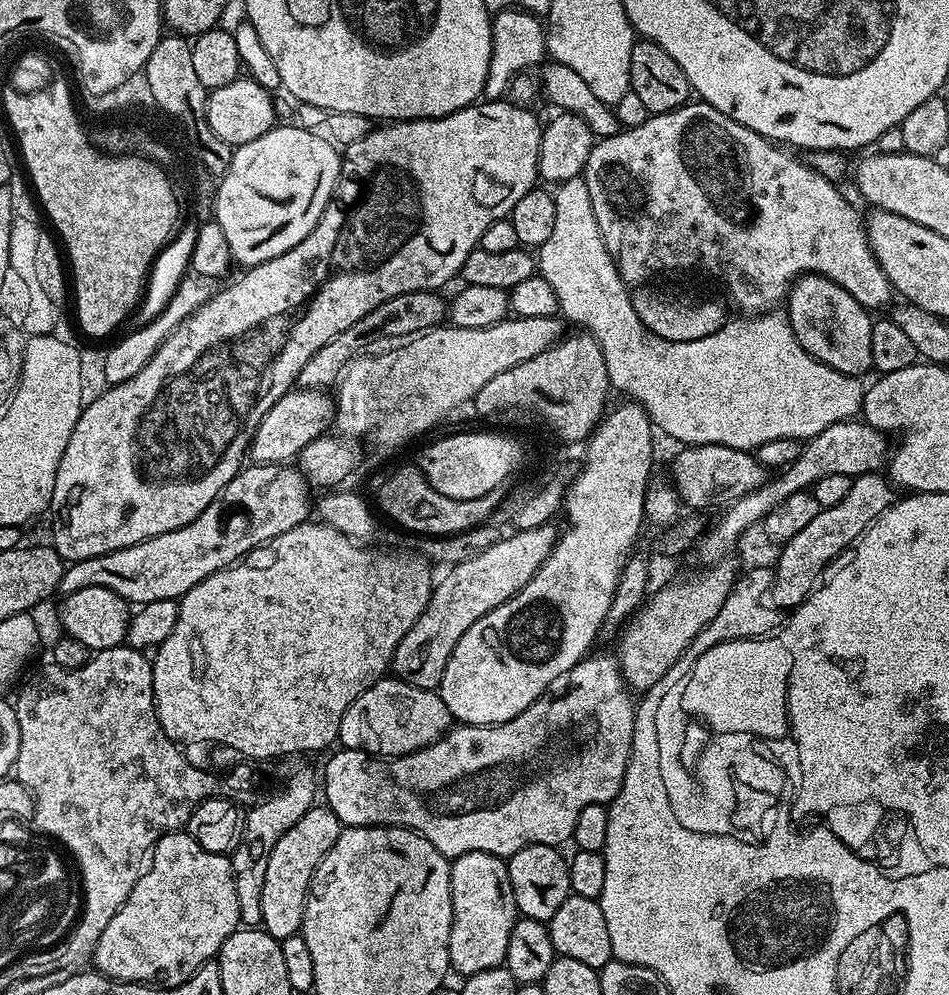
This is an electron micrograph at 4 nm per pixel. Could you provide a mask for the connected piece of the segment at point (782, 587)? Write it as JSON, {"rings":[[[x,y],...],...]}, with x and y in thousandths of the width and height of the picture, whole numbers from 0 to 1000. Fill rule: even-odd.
{"rings":[[[915,474],[899,481],[896,493],[891,501],[887,501],[887,505],[883,505],[883,509],[865,511],[862,521],[858,521],[849,533],[837,537],[837,541],[832,541],[832,545],[821,552],[818,575],[816,571],[811,583],[812,606],[819,612],[834,613],[856,598],[874,568],[886,562],[910,538],[911,533],[942,506],[940,494],[941,487],[930,477]]]}

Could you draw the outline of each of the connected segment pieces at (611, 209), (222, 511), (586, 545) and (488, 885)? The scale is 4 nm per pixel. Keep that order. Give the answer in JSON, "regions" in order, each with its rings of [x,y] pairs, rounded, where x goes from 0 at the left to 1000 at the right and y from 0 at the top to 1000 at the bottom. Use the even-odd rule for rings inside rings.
{"regions":[[[[726,103],[718,109],[711,109],[708,113],[684,116],[683,121],[677,123],[677,127],[660,129],[646,137],[629,140],[622,151],[622,159],[615,168],[613,180],[622,191],[626,219],[639,243],[639,251],[645,256],[647,267],[659,286],[679,287],[684,284],[683,280],[686,277],[691,277],[694,273],[725,273],[728,269],[734,269],[738,273],[747,273],[752,280],[760,281],[767,288],[767,297],[781,310],[781,315],[804,316],[827,305],[830,292],[835,290],[835,284],[842,277],[855,275],[869,277],[883,283],[883,287],[887,287],[887,291],[891,291],[891,295],[896,295],[896,299],[904,303],[909,310],[922,312],[922,310],[934,309],[935,311],[941,305],[942,290],[919,253],[915,242],[913,221],[908,213],[906,217],[905,211],[881,190],[884,188],[878,182],[866,179],[866,175],[859,173],[844,158],[842,161],[834,155],[839,156],[829,148],[819,147],[803,135],[773,123],[773,119],[752,111],[752,107],[741,103]]],[[[262,465],[254,470],[253,475],[232,493],[228,503],[221,505],[221,509],[217,509],[217,513],[213,513],[209,521],[204,521],[204,525],[188,533],[166,537],[141,549],[133,549],[129,553],[120,553],[90,563],[75,564],[65,577],[62,598],[73,599],[91,589],[107,589],[112,593],[120,593],[120,597],[124,597],[139,609],[172,603],[189,604],[190,600],[196,598],[201,591],[209,589],[209,585],[221,581],[221,577],[244,570],[254,561],[260,559],[267,551],[279,547],[281,543],[293,541],[295,537],[300,537],[303,533],[309,533],[323,524],[331,511],[330,504],[328,502],[325,504],[325,494],[327,495],[325,481],[319,478],[315,469],[307,465]]],[[[658,405],[662,406],[651,407],[646,414],[644,411],[620,439],[615,471],[600,485],[592,508],[593,518],[599,518],[599,532],[589,536],[586,550],[567,577],[563,577],[550,593],[529,605],[529,609],[504,621],[504,625],[483,641],[483,649],[478,649],[478,657],[474,657],[474,665],[470,665],[470,677],[466,677],[462,692],[477,725],[504,730],[537,726],[537,722],[546,722],[554,710],[563,707],[584,681],[596,677],[625,654],[624,646],[629,646],[653,575],[664,562],[665,551],[674,539],[674,530],[680,530],[679,497],[689,477],[687,422],[677,406]]],[[[492,856],[479,861],[475,870],[474,973],[477,978],[486,977],[486,982],[492,983],[531,969],[533,951],[537,951],[537,935],[542,935],[546,918],[535,870],[528,861]]]]}

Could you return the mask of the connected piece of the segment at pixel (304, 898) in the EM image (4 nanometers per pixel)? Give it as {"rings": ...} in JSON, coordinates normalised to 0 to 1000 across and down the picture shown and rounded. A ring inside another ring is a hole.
{"rings":[[[330,810],[293,842],[285,867],[280,869],[280,886],[276,889],[276,923],[274,929],[290,945],[297,946],[313,940],[320,931],[320,908],[325,906],[325,891],[334,870],[344,862],[348,850],[356,846],[360,829],[345,810]]]}

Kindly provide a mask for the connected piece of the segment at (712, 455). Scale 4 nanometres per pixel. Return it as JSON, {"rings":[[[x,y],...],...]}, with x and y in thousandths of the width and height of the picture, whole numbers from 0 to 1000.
{"rings":[[[731,446],[715,451],[708,466],[706,481],[718,504],[729,511],[762,512],[778,501],[801,490],[807,483],[807,471],[791,453],[756,446]]]}

